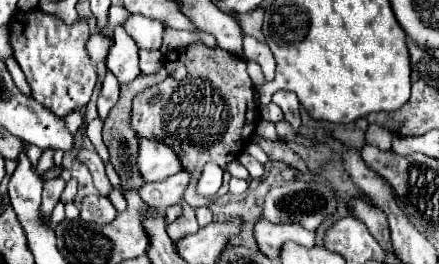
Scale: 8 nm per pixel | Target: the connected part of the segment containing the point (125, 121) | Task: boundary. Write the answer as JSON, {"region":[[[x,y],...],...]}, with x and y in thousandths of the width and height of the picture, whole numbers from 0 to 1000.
{"region":[[[364,258],[355,280],[319,280],[310,303],[282,318],[278,348],[273,348],[269,394],[260,402],[260,417],[251,424],[251,439],[237,462],[237,492],[232,492],[237,545],[251,568],[251,621],[264,636],[282,720],[319,720],[333,697],[328,674],[323,674],[323,659],[319,659],[319,644],[314,644],[314,629],[310,629],[310,598],[314,598],[314,508],[301,485],[301,371],[305,371],[305,356],[323,348],[328,333],[369,311],[378,288],[383,288],[378,258]]]}

